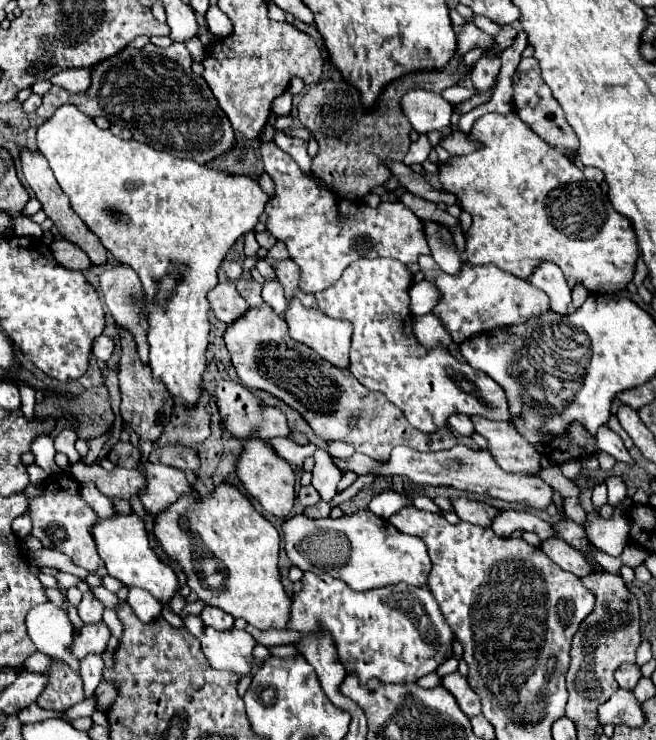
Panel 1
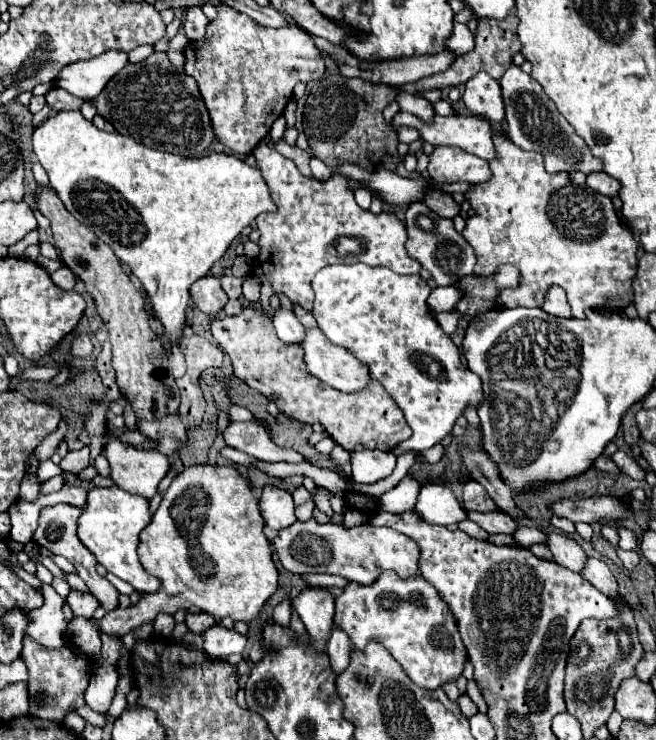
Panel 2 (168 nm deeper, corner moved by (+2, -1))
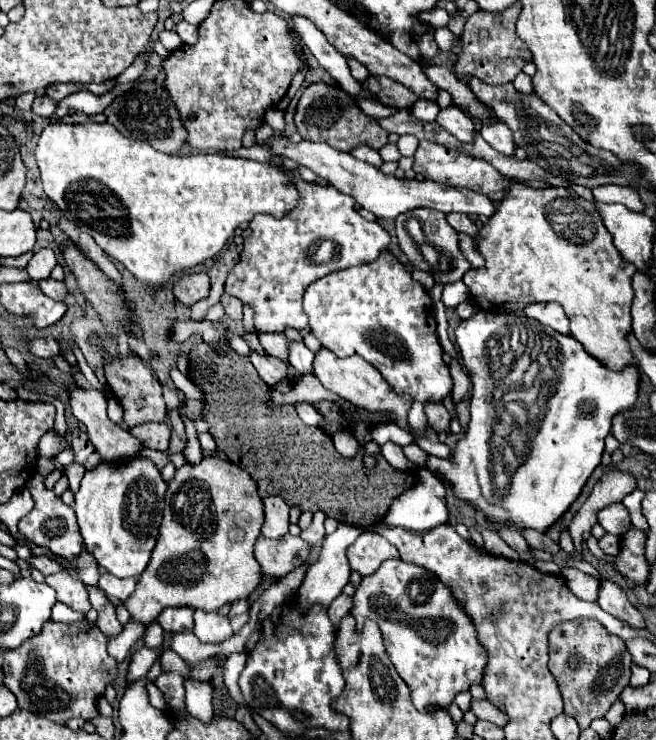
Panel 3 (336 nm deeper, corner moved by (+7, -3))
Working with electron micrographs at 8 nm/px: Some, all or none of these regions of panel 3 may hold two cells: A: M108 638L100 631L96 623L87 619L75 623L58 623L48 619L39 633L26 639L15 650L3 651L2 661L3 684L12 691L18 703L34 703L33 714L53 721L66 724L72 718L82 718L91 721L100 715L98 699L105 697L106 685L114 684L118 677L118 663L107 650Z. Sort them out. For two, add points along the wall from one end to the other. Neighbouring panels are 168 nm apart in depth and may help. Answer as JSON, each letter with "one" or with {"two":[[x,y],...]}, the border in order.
{"A":"one"}

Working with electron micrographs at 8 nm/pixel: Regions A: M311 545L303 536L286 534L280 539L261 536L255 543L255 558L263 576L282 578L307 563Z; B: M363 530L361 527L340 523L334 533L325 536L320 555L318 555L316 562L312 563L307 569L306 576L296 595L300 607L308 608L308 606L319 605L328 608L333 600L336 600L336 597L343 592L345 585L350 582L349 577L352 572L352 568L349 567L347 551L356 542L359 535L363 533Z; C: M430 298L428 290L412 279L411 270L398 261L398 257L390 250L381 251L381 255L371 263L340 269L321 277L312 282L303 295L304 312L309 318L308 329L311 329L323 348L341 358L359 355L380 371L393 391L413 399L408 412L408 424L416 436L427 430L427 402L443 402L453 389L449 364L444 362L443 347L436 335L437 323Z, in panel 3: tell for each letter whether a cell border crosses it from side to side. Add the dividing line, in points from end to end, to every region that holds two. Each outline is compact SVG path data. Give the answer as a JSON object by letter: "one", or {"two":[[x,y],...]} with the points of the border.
{"A":"one","B":"one","C":"one"}

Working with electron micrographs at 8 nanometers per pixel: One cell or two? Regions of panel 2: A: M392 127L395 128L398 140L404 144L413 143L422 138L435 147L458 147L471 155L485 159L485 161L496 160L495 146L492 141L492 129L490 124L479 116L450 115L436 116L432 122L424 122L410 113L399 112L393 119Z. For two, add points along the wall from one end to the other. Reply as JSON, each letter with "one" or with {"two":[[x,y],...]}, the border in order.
{"A":{"two":[[395,128],[399,125],[413,126],[421,137]]}}

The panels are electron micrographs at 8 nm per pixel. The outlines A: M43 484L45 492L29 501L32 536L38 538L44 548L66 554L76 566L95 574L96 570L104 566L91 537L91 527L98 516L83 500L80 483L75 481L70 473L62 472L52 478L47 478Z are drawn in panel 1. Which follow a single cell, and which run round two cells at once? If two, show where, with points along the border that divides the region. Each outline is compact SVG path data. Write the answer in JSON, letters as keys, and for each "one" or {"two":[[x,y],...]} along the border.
{"A":"one"}

